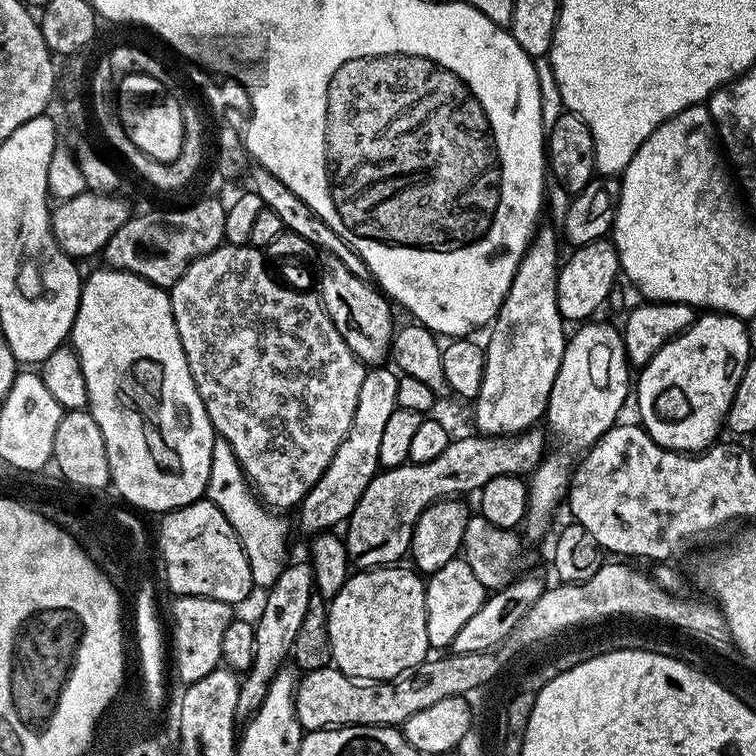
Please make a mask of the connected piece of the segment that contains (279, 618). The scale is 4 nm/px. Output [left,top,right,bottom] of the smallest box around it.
[237,563,314,718]

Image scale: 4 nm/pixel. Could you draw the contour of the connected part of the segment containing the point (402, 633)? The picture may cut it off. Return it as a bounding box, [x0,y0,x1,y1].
[328,567,429,682]

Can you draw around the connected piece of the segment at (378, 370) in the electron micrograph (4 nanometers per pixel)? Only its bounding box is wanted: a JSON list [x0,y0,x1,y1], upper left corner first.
[298,366,400,534]

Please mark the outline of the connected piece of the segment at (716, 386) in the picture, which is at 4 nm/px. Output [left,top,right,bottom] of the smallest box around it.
[634,312,754,454]

